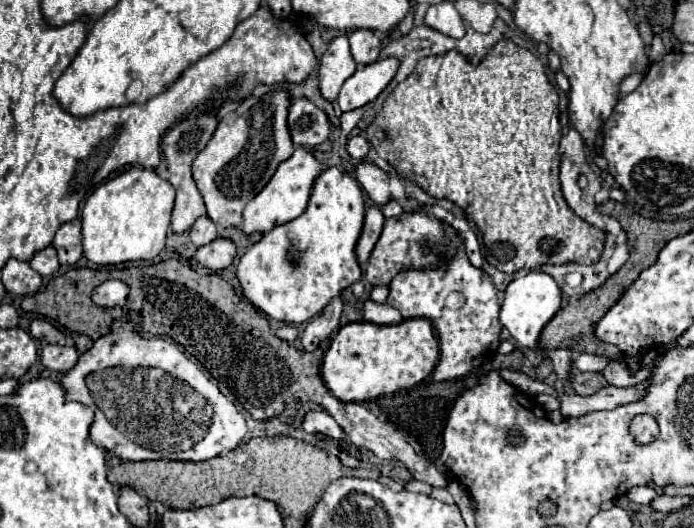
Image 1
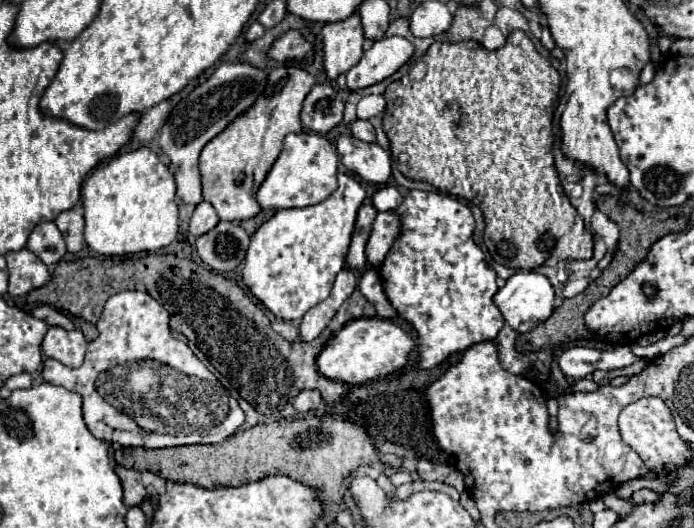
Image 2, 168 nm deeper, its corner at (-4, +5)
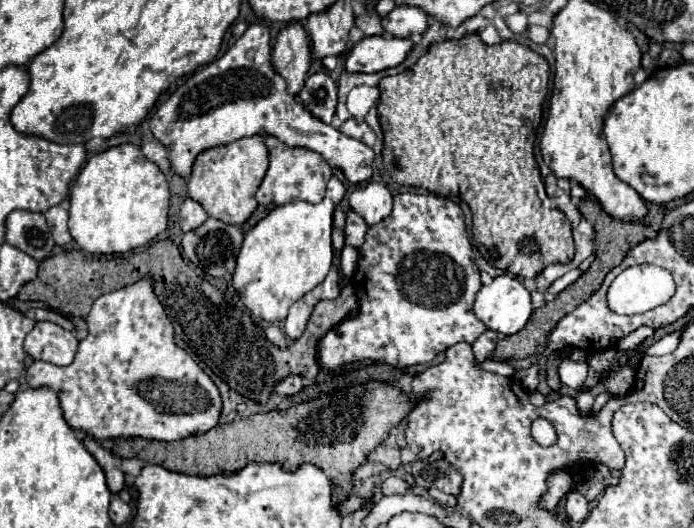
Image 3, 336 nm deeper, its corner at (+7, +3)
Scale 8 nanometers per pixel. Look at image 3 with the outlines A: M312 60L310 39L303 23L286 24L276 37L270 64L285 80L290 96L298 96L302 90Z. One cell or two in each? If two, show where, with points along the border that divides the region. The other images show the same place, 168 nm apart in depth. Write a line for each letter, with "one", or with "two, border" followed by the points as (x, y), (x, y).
A: one

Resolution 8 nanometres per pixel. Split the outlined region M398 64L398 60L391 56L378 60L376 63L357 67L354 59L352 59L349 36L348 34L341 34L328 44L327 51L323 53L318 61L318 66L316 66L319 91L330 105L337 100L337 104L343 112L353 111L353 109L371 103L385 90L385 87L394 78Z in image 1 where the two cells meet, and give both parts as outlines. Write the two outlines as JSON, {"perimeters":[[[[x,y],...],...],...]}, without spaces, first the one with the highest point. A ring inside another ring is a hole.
{"perimeters":[[[[348,34],[336,36],[328,44],[327,51],[323,53],[316,67],[319,91],[331,105],[337,100],[346,79],[354,75],[358,68],[352,59]]],[[[391,56],[359,66],[356,73],[346,79],[338,94],[340,109],[343,112],[353,111],[374,101],[394,78],[398,64],[398,60]]]]}

